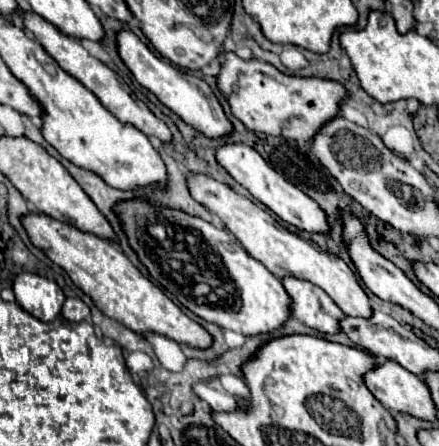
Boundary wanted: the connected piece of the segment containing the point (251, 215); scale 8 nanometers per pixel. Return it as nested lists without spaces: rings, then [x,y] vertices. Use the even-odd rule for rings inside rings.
[[[195,174],[195,178],[189,180],[189,192],[193,192],[193,198],[201,204],[205,204],[215,216],[219,216],[225,226],[229,228],[231,234],[241,242],[241,246],[255,258],[259,260],[271,274],[277,278],[293,276],[299,280],[307,280],[315,286],[319,286],[323,292],[329,294],[329,298],[347,314],[347,316],[359,316],[359,318],[371,318],[373,308],[369,304],[367,294],[359,286],[353,270],[335,254],[323,252],[311,242],[301,240],[297,234],[289,232],[285,226],[275,222],[275,218],[265,212],[263,208],[255,206],[249,198],[237,194],[229,186],[209,178]]]

